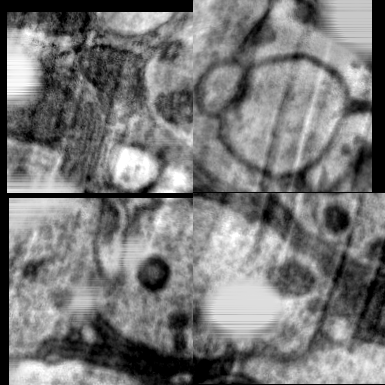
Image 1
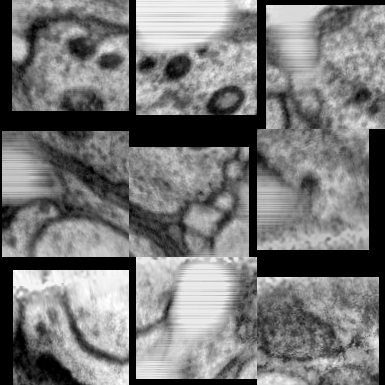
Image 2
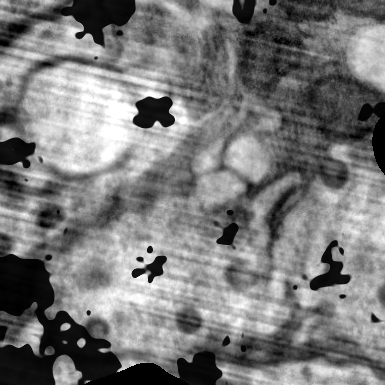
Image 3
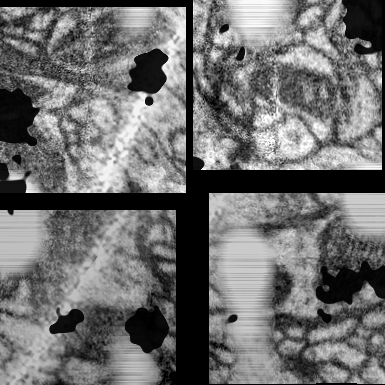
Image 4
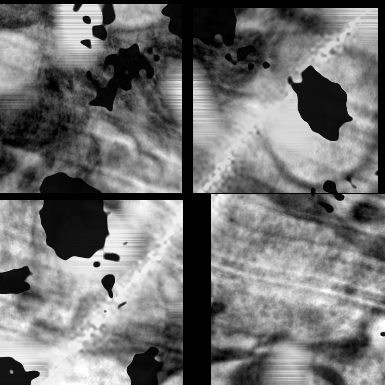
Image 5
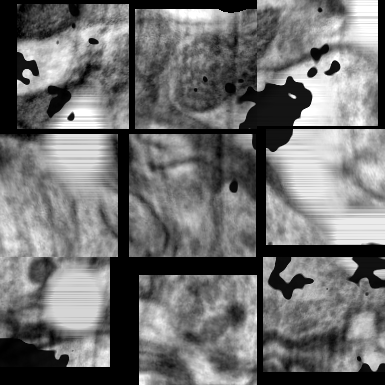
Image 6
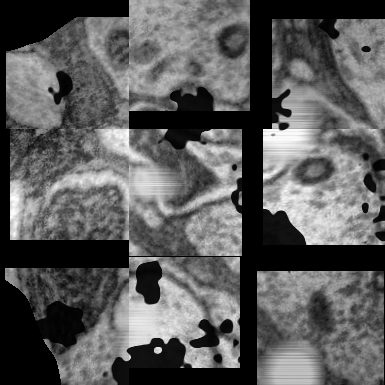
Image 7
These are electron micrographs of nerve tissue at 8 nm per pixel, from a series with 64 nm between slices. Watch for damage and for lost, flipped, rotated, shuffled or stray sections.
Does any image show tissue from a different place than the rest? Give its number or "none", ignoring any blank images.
4

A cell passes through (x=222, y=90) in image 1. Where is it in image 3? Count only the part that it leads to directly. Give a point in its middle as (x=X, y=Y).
(x=150, y=88)

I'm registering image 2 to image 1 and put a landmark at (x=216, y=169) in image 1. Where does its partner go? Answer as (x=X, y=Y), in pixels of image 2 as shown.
(x=155, y=249)

